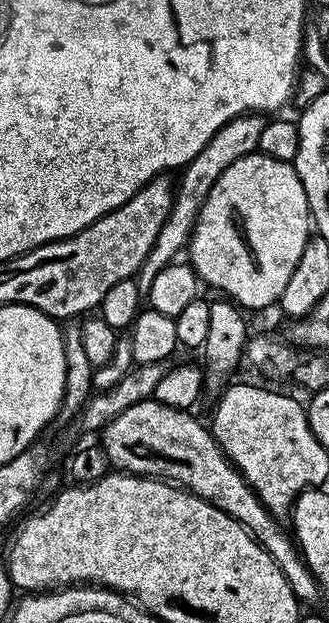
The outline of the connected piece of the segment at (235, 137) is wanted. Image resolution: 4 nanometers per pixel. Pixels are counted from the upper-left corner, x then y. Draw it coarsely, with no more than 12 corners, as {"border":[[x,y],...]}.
{"border":[[239,115],[184,167],[154,248],[136,276],[146,293],[188,246],[221,173],[254,154],[266,125]]}

